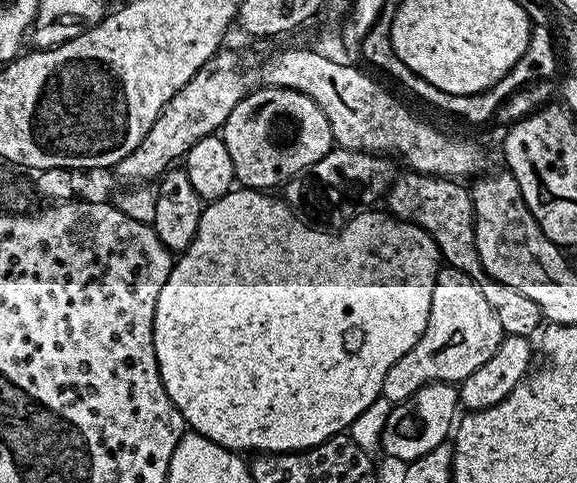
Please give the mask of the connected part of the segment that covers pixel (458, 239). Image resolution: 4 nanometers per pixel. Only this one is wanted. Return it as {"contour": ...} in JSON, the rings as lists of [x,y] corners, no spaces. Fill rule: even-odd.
{"contour":[[[410,170],[396,175],[390,188],[386,190],[385,205],[388,213],[394,214],[398,219],[409,220],[411,223],[423,228],[433,238],[439,247],[440,257],[450,267],[461,270],[485,294],[485,302],[493,306],[493,314],[497,314],[497,322],[501,322],[504,333],[509,336],[534,337],[544,323],[543,312],[533,302],[533,298],[525,298],[521,290],[513,290],[513,286],[505,286],[497,282],[481,266],[481,258],[477,254],[475,245],[475,215],[470,191],[462,188],[460,181],[446,176],[424,176]]]}

